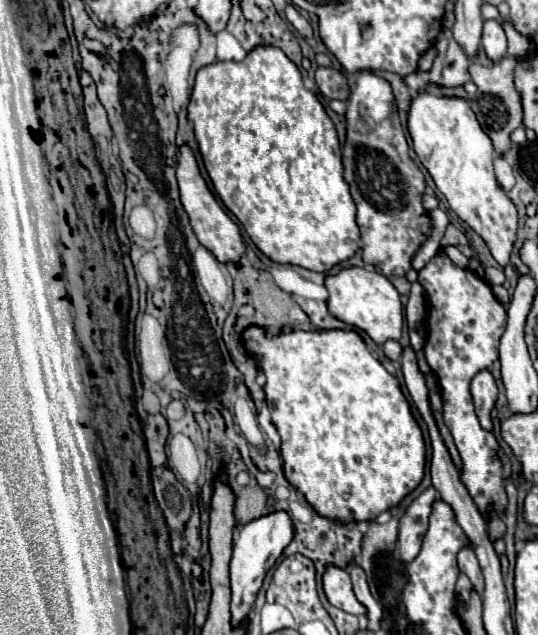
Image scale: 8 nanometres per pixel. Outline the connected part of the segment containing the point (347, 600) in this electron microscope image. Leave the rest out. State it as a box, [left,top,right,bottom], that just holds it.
[323,564,365,616]

